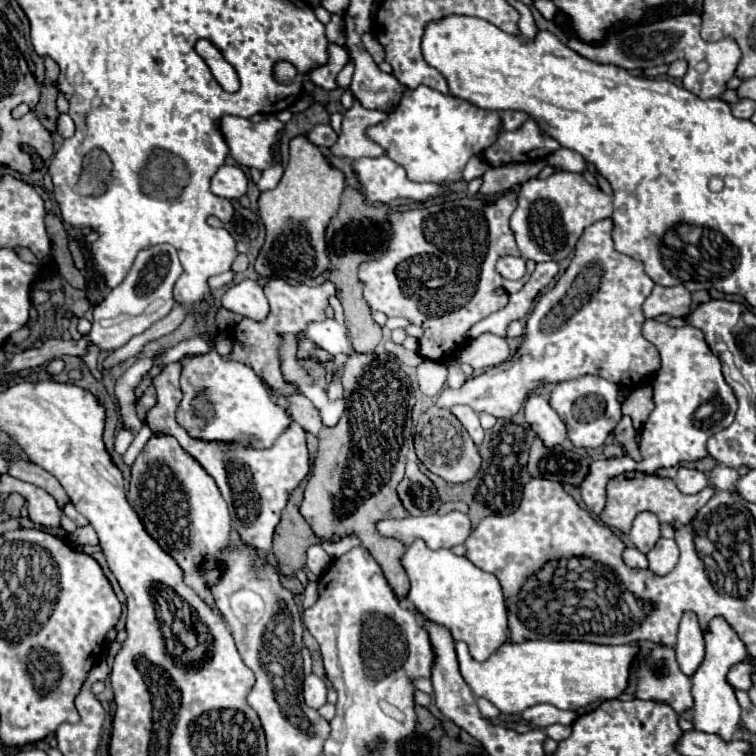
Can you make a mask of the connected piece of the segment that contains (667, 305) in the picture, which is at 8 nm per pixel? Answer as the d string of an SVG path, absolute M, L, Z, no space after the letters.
M654 286L652 294L644 302L644 316L656 318L660 314L686 316L690 312L690 292L684 286Z

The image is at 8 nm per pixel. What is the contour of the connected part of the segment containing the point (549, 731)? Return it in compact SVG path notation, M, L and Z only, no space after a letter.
M552 724L552 726L548 726L544 732L546 732L548 738L560 742L560 740L566 740L566 738L572 734L572 728L570 728L570 726L562 726L562 724Z

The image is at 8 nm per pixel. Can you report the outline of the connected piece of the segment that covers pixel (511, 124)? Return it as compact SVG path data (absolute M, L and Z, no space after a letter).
M506 110L506 112L502 112L504 130L518 128L522 122L526 122L526 118L528 118L528 114L526 112L520 112L520 110Z

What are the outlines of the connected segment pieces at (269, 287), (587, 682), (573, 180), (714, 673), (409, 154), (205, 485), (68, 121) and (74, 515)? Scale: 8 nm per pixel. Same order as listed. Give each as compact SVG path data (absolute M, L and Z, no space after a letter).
M270 278L264 286L264 294L270 302L270 312L266 316L266 320L258 322L258 320L252 320L252 318L242 318L234 328L232 328L232 334L230 334L230 340L232 340L232 352L226 356L228 360L236 360L236 362L242 362L246 366L250 366L256 376L268 386L268 394L272 398L272 402L276 406L282 406L286 410L286 414L290 416L290 396L298 394L298 388L294 382L288 382L282 374L282 362L280 362L280 356L278 356L278 350L284 342L284 334L296 334L300 336L298 338L298 358L300 360L316 360L324 370L326 370L326 382L332 380L332 370L334 370L334 356L328 354L326 350L322 350L320 346L316 346L312 340L308 340L302 330L306 330L306 326L310 322L316 322L316 320L326 320L326 308L330 306L328 304L328 298L336 294L336 286L334 282L330 280L324 280L322 284L318 286L306 286L306 284L298 284L298 286L292 286L288 284L284 278Z
M464 642L456 644L460 674L474 696L490 700L504 714L520 714L534 704L552 704L560 710L578 710L592 702L616 700L630 680L630 666L640 652L634 644L604 646L590 642L506 642L486 662L476 662Z
M560 170L548 178L532 178L520 184L518 208L510 218L510 228L516 236L522 258L530 258L534 262L560 262L572 254L574 244L586 226L610 216L612 200L600 188L592 188L582 174Z
M716 616L708 622L708 630L704 634L706 640L706 656L700 668L692 676L692 696L694 696L694 728L700 732L720 734L726 740L732 740L740 724L740 706L734 696L734 688L728 684L728 670L730 666L748 658L744 642L738 638L736 630L722 618Z
M418 86L418 88L414 88L414 90L406 88L404 94L402 94L402 102L400 102L398 110L390 112L384 122L380 122L380 124L368 128L366 134L386 150L386 156L388 156L388 158L392 158L394 162L406 166L406 172L410 174L410 180L416 180L416 182L450 182L450 180L460 180L460 178L462 178L462 170L464 170L464 166L466 166L470 154L482 154L482 152L496 140L498 128L500 128L500 116L498 116L498 112L494 112L494 110L482 110L482 108L478 108L478 106L466 102L466 100L460 100L460 98L456 98L456 96L444 96L444 94L440 94L438 90L432 90L432 88L428 88L428 86Z
M158 432L150 436L132 464L128 500L148 534L180 564L184 570L184 582L194 588L210 608L214 608L208 582L216 582L218 570L208 574L198 572L198 564L206 558L220 558L220 552L228 548L230 514L214 478L180 446L174 436Z
M60 114L60 118L58 118L58 134L62 138L70 138L70 136L74 136L74 130L76 130L76 126L74 126L72 118L68 114Z
M66 502L66 504L64 504L64 514L66 514L68 518L72 518L72 520L76 522L76 526L86 526L86 524L88 524L88 520L76 510L76 506L74 506L72 502Z

